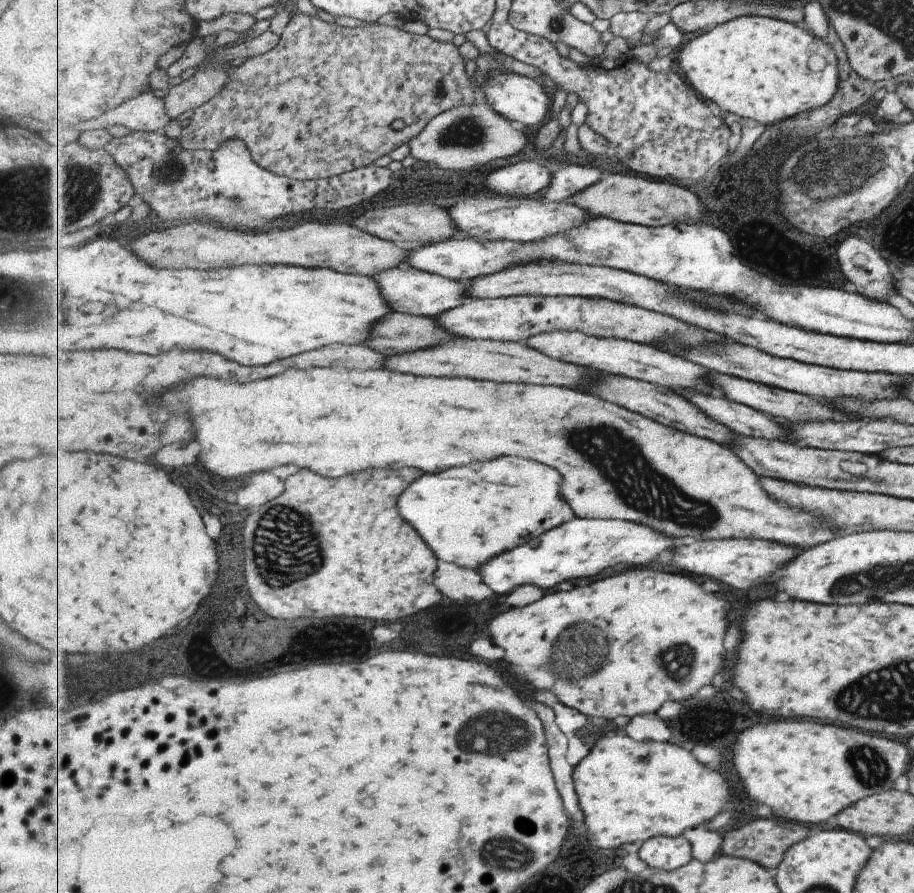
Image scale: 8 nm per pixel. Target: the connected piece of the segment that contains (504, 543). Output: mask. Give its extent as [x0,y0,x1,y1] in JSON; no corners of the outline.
[399,456,576,570]

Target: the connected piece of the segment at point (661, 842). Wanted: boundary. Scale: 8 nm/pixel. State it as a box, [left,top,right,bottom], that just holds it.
[639,836,693,870]

